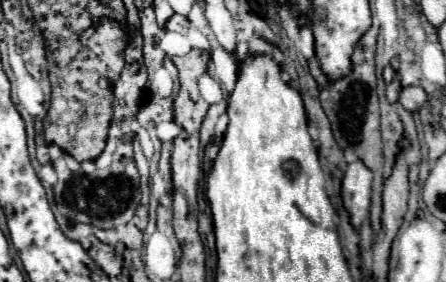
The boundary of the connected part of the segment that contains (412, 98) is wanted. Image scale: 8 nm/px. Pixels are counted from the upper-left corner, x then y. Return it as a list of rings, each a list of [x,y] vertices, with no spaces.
[[[407,86],[399,94],[401,106],[407,108],[407,110],[411,110],[411,112],[419,110],[425,104],[425,100],[427,100],[427,94],[425,94],[425,90],[421,86]]]

